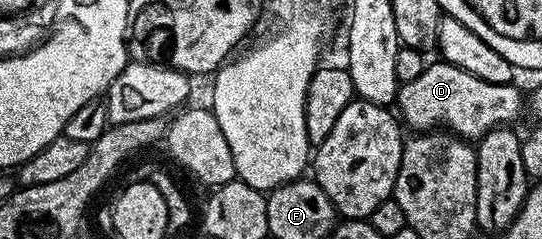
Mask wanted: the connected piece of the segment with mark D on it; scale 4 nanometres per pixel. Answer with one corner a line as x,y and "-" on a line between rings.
441,59
433,64
430,62
416,81
402,84
397,92
396,104
404,124
415,127
414,130
427,131
445,121
448,130
460,138
475,141
494,127
512,124
524,112
525,97
515,86
512,82
483,81

